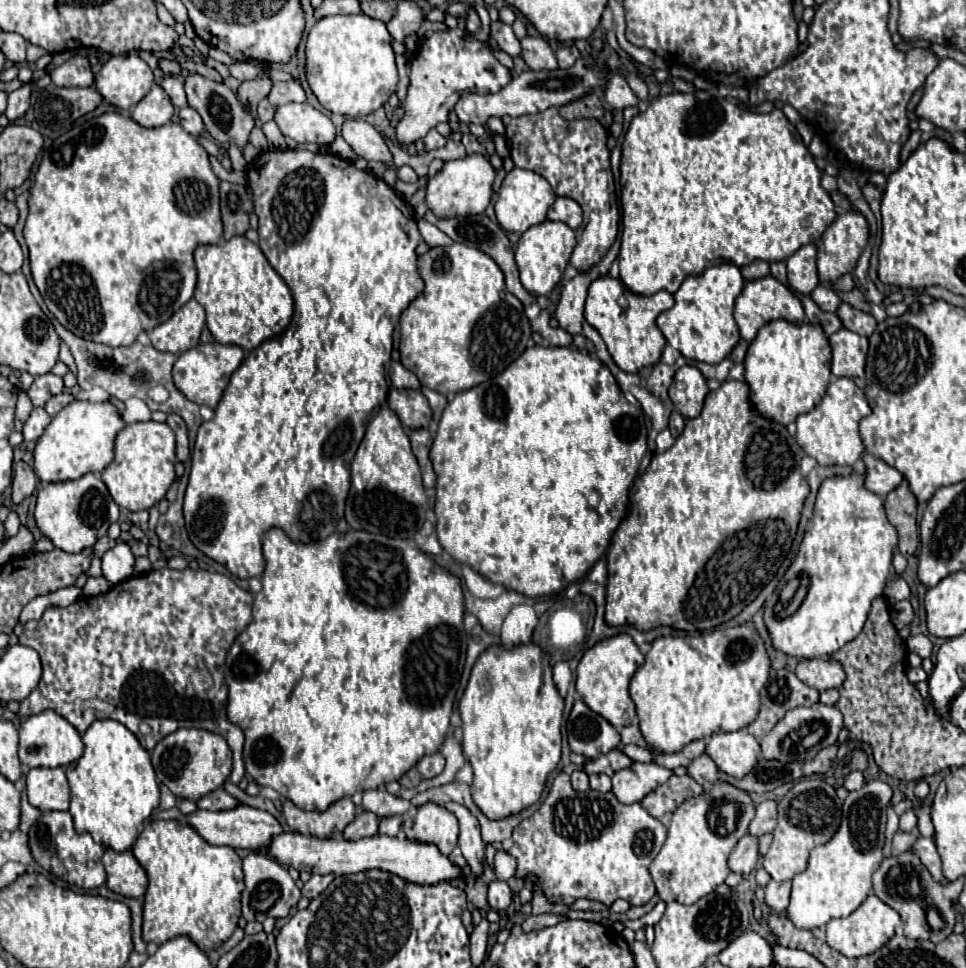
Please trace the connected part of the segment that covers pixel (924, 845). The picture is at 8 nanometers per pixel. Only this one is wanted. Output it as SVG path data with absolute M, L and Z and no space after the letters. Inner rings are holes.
M918 836L918 840L914 842L912 846L912 852L922 860L922 864L930 870L930 874L934 876L934 880L946 884L944 876L942 876L942 864L940 864L940 856L936 852L936 846L934 846L934 838L922 838Z

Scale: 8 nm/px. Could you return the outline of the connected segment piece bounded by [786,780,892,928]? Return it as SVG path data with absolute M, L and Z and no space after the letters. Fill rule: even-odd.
M882 780L866 782L860 790L850 792L842 804L842 822L838 832L822 846L810 852L808 868L802 874L796 874L792 880L792 898L786 908L788 918L798 928L822 928L832 918L846 918L850 916L868 896L872 890L872 874L882 864L882 846L884 846L884 832L886 832L886 810L892 802L892 788Z

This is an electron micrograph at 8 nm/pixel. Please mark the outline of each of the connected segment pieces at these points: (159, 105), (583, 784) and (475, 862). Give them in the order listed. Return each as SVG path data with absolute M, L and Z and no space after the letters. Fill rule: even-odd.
M152 86L152 90L132 108L132 120L136 120L144 128L158 128L172 120L174 106L170 96L160 86Z
M582 770L572 772L572 788L576 792L586 792L588 790L588 776L586 776L586 772L582 772Z
M446 804L446 808L458 818L460 822L460 836L458 836L458 846L464 854L464 858L468 860L470 868L474 874L482 874L482 862L484 862L484 842L482 836L478 832L478 820L474 820L474 816L470 816L468 808L462 808L462 804Z

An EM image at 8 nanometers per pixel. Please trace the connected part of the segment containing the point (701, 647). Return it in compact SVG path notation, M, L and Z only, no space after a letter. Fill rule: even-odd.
M750 624L714 630L700 636L662 636L652 642L644 666L630 682L630 696L636 704L644 740L660 752L680 752L692 740L708 738L714 732L746 728L760 708L760 690L770 676L770 656L764 640Z

